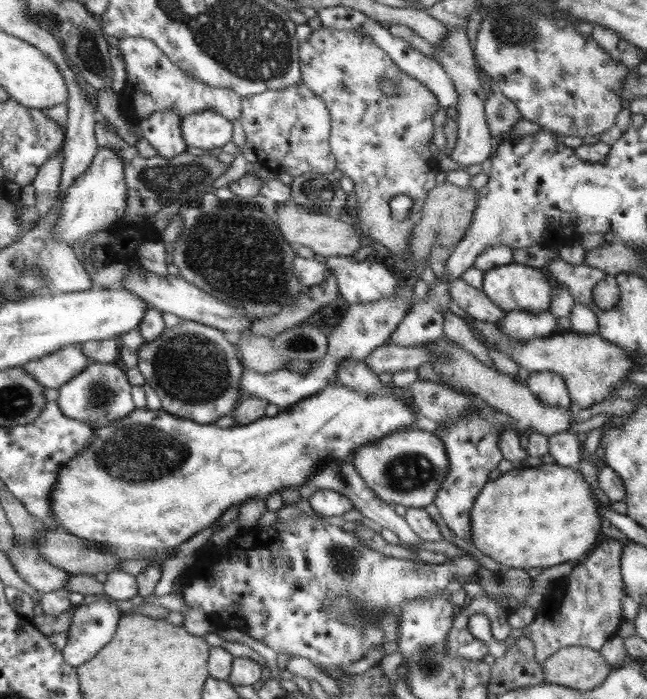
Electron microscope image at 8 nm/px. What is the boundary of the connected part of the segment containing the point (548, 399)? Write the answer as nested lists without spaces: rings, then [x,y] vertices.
[[[550,371],[529,373],[524,385],[546,406],[565,409],[573,407],[563,378],[558,373]]]

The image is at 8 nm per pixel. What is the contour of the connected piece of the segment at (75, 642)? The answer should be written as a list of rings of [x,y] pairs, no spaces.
[[[108,602],[81,604],[75,608],[67,631],[67,644],[62,650],[63,660],[70,666],[78,667],[89,662],[98,652],[112,640],[121,620],[120,609]]]

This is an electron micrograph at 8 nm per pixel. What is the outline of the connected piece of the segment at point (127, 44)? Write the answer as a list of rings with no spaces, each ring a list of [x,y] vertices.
[[[126,37],[119,39],[119,49],[126,63],[126,86],[118,93],[120,110],[129,124],[140,124],[148,116],[158,112],[176,112],[182,122],[190,114],[216,112],[230,121],[241,118],[241,99],[229,88],[212,87],[178,68],[163,52],[147,38]]]

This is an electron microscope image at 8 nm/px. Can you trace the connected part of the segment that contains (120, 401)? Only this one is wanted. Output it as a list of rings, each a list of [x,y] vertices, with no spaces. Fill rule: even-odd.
[[[91,361],[81,373],[78,373],[66,385],[58,388],[59,396],[56,402],[68,418],[85,422],[93,429],[108,426],[119,418],[125,418],[135,409],[131,397],[132,386],[126,378],[126,373],[112,363]]]

